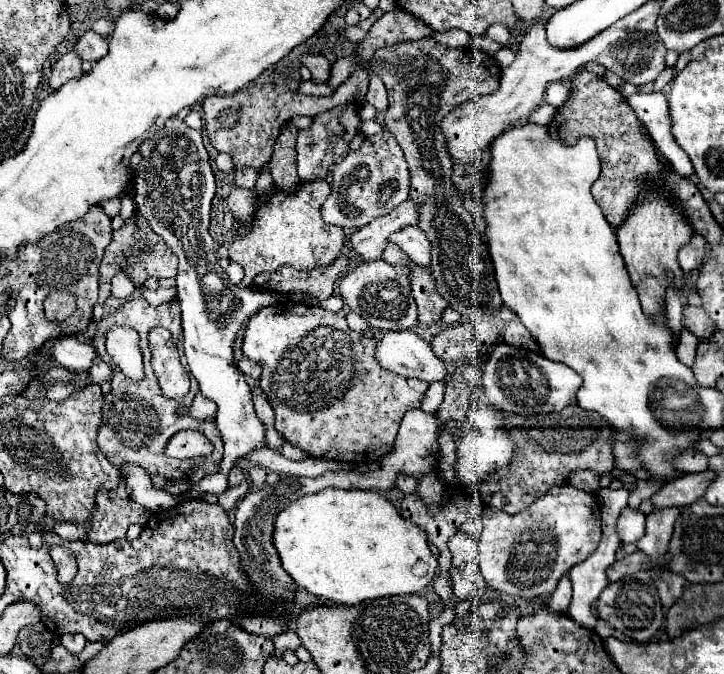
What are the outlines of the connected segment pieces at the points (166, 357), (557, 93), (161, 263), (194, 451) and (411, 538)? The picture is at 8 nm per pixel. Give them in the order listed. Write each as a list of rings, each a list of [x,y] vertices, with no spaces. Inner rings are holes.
[[[155,327],[149,333],[153,371],[159,379],[163,395],[177,399],[185,396],[190,389],[190,378],[180,361],[180,356],[171,339],[171,333],[163,327]]]
[[[555,81],[547,85],[547,95],[545,95],[547,103],[553,107],[561,107],[567,99],[569,99],[569,87],[563,82]]]
[[[135,211],[133,217],[125,221],[125,225],[119,231],[113,231],[113,241],[105,249],[105,257],[99,265],[99,303],[105,303],[111,295],[111,277],[123,271],[127,277],[131,277],[133,285],[139,289],[147,277],[175,277],[177,275],[177,255],[167,247],[167,243],[155,235],[147,223],[147,219]]]
[[[179,431],[169,439],[165,447],[169,457],[177,457],[177,459],[193,459],[193,457],[211,455],[213,449],[215,449],[213,443],[201,431]]]
[[[323,489],[315,495],[303,495],[293,505],[283,509],[275,521],[273,543],[279,551],[281,565],[307,593],[335,605],[359,605],[365,599],[411,595],[429,585],[439,567],[433,555],[427,533],[405,519],[391,501],[375,491],[361,489]]]

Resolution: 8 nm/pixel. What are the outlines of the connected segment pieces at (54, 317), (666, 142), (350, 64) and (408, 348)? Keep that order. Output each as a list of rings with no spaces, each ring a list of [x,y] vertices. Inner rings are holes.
[[[51,291],[45,299],[45,317],[53,323],[61,323],[75,311],[75,297],[63,291]]]
[[[662,92],[634,93],[627,98],[627,102],[633,107],[637,119],[649,131],[651,139],[657,143],[659,151],[669,159],[673,169],[683,177],[691,177],[693,165],[691,165],[687,153],[675,143],[675,139],[671,135],[671,127],[669,127],[671,117],[669,117],[665,95]]]
[[[351,55],[351,57],[341,57],[341,59],[337,59],[335,61],[335,65],[333,65],[333,75],[331,75],[331,79],[329,79],[329,87],[331,89],[337,89],[353,71],[355,71],[355,55]]]
[[[387,331],[377,341],[375,355],[381,367],[403,377],[445,381],[447,375],[445,365],[435,357],[431,345],[411,331]]]

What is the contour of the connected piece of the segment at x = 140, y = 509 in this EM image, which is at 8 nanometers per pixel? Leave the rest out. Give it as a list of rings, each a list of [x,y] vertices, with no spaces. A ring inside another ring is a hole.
[[[99,489],[91,525],[87,529],[87,541],[91,539],[93,543],[111,543],[121,539],[131,523],[145,525],[151,515],[151,509],[135,503],[133,499],[111,499],[107,489]]]

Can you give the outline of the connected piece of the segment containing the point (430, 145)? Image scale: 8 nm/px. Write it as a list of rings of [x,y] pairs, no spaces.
[[[425,37],[417,41],[403,41],[403,43],[383,47],[371,57],[369,63],[371,63],[371,69],[383,79],[387,93],[389,93],[389,109],[385,113],[385,127],[397,137],[397,143],[401,145],[405,159],[409,163],[409,171],[411,171],[409,197],[419,201],[419,207],[421,207],[419,227],[425,231],[427,239],[431,241],[431,255],[433,255],[431,275],[437,281],[435,285],[437,291],[443,295],[449,307],[459,311],[461,315],[469,315],[473,307],[487,307],[487,309],[501,307],[501,297],[499,297],[499,289],[495,283],[495,273],[493,273],[493,263],[489,257],[487,241],[483,241],[483,251],[481,251],[483,233],[477,231],[477,219],[473,213],[469,213],[461,205],[463,203],[461,193],[457,193],[449,181],[453,159],[447,151],[447,139],[441,129],[441,121],[455,107],[459,107],[461,103],[469,99],[483,97],[487,93],[497,91],[499,79],[501,79],[501,67],[491,55],[487,55],[485,51],[477,47],[453,49],[437,43],[433,37]]]

